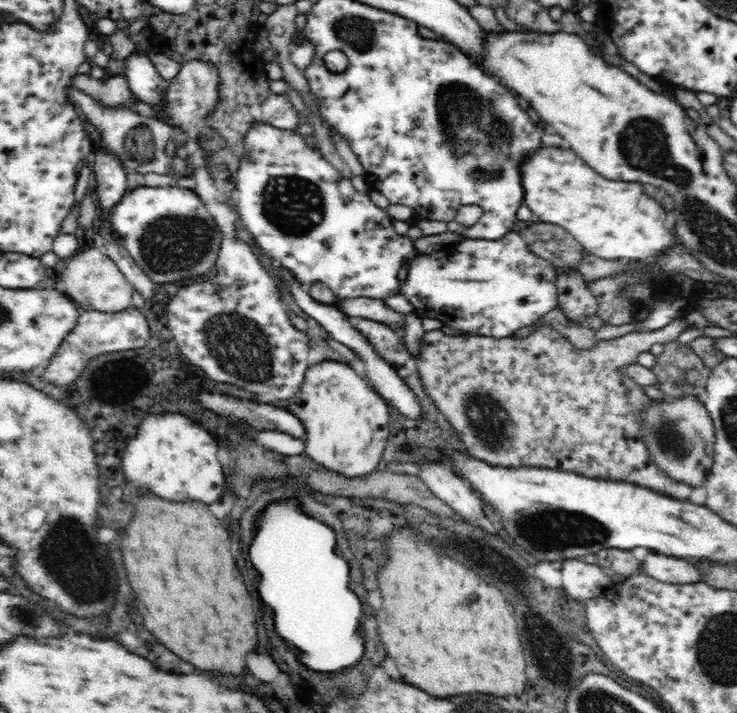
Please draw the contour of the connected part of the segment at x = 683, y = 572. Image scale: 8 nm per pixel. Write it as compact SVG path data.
M648 554L641 562L642 572L660 582L670 584L690 584L703 581L703 578L686 560L669 556Z

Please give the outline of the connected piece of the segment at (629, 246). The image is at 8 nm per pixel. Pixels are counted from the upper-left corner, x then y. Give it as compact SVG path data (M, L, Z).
M540 147L536 149L536 152L532 151L532 154L520 164L520 174L522 174L522 186L524 186L524 205L528 207L534 214L534 219L537 222L546 222L550 225L558 225L564 228L568 234L571 234L580 244L583 250L588 253L596 255L603 259L621 259L628 261L652 261L655 256L661 255L666 248L670 246L672 242L676 242L674 232L672 230L666 230L664 228L664 218L666 218L666 212L660 210L660 204L656 200L652 200L648 194L642 192L640 184L636 182L618 182L618 180L606 180L606 178L600 178L600 174L596 174L588 164L584 164L572 150L562 147Z

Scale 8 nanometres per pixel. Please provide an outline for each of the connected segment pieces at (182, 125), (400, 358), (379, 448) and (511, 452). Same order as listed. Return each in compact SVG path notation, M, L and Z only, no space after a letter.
M194 60L186 62L180 67L180 72L176 74L176 78L165 80L166 92L164 92L163 105L159 110L159 114L163 116L163 121L172 124L172 127L184 131L186 142L182 146L176 147L176 155L180 158L195 156L199 150L199 131L196 127L199 122L205 121L208 113L215 109L215 104L220 99L220 73L218 68L212 63Z
M358 318L354 320L354 327L368 339L376 352L388 363L402 366L411 358L402 336L387 324Z
M321 361L306 369L294 414L306 428L304 452L316 464L346 478L380 469L389 437L388 403L347 362Z
M680 316L659 330L651 332L634 331L615 339L598 340L596 346L591 350L578 350L574 348L568 339L560 335L560 333L548 323L539 326L523 338L514 336L494 338L468 334L448 335L440 331L440 329L436 329L424 333L420 341L421 351L418 356L414 356L413 358L416 363L416 371L418 371L418 375L420 375L420 379L422 379L422 383L424 383L426 393L434 400L434 405L446 415L446 419L448 419L448 422L454 427L458 438L464 442L465 452L472 455L472 457L494 466L544 467L552 470L568 471L595 479L636 483L636 485L648 487L648 489L655 490L663 495L686 501L688 496L692 494L694 487L677 481L660 469L660 467L656 465L656 461L651 460L649 457L647 447L645 446L643 438L641 438L642 414L646 412L646 408L648 408L652 402L655 402L655 400L648 397L639 384L636 384L636 382L632 381L628 375L624 375L620 370L622 370L624 366L636 364L638 354L650 351L654 344L664 345L666 342L676 340L681 332L687 330L688 326L689 324L686 319Z

